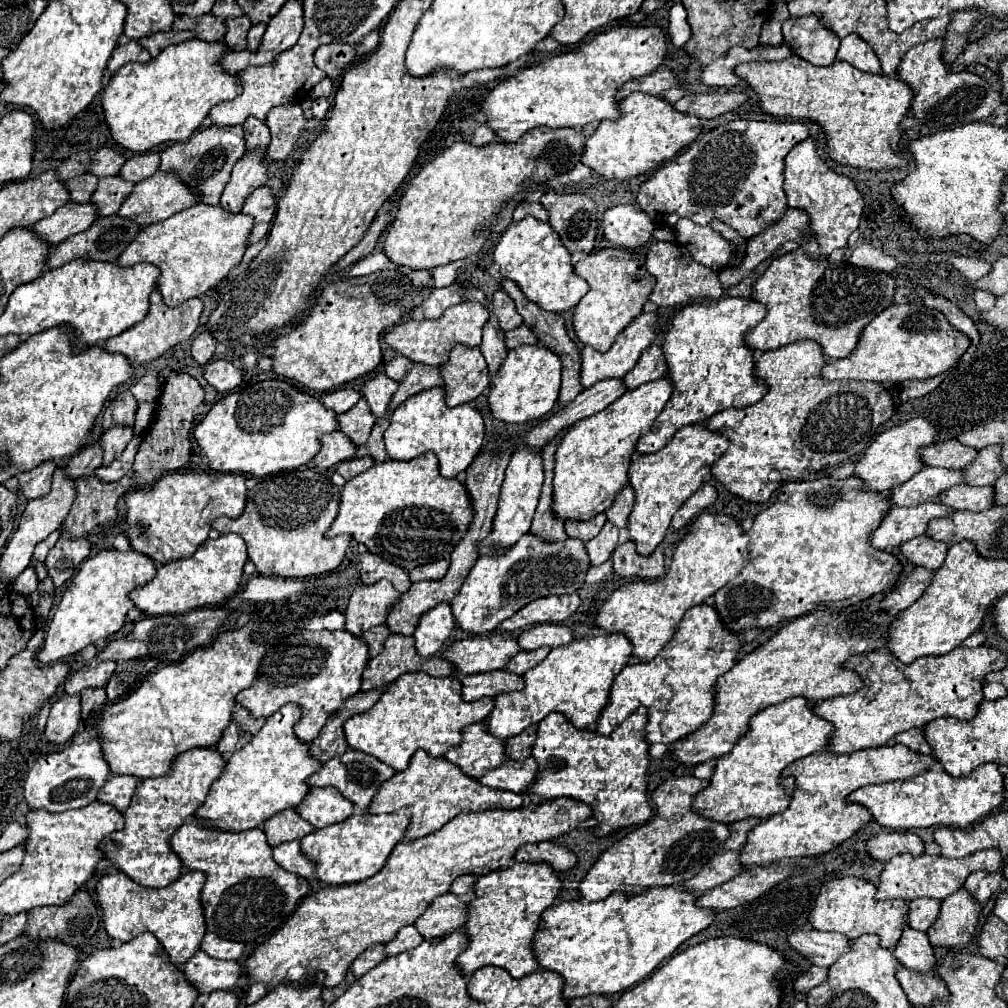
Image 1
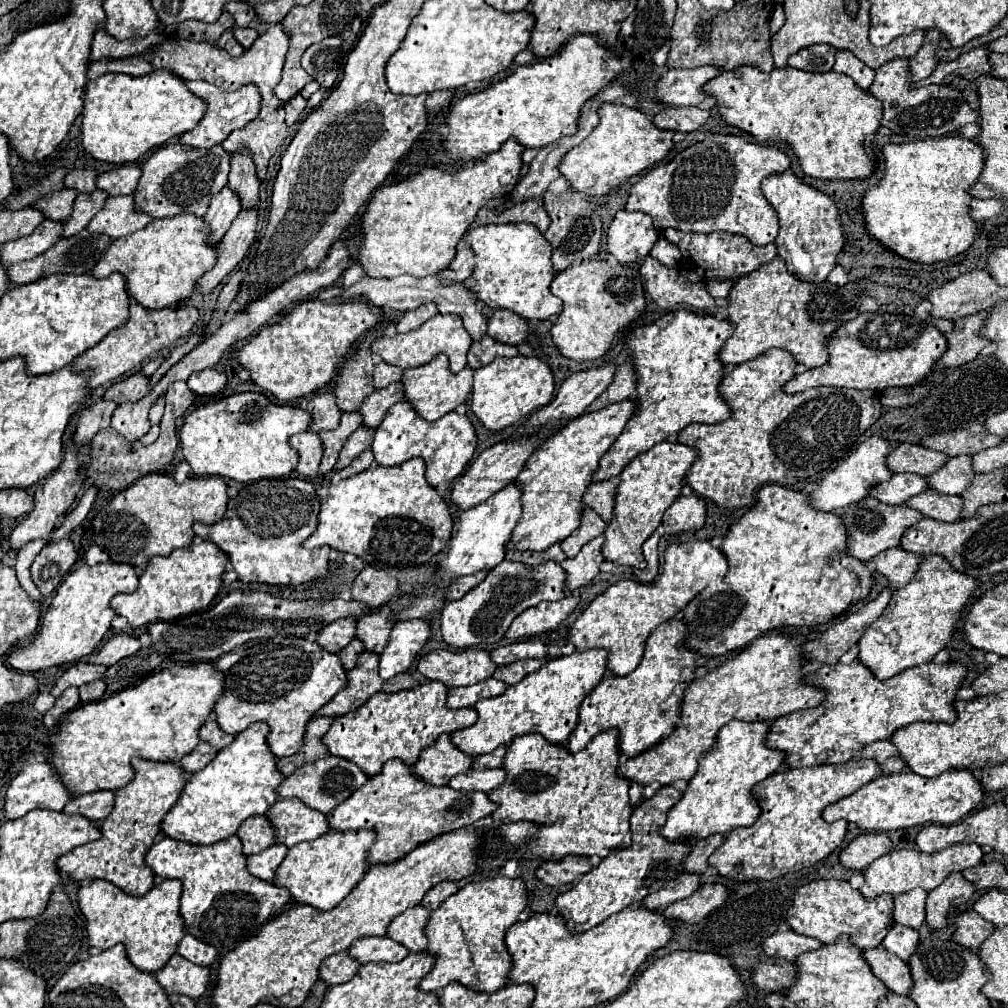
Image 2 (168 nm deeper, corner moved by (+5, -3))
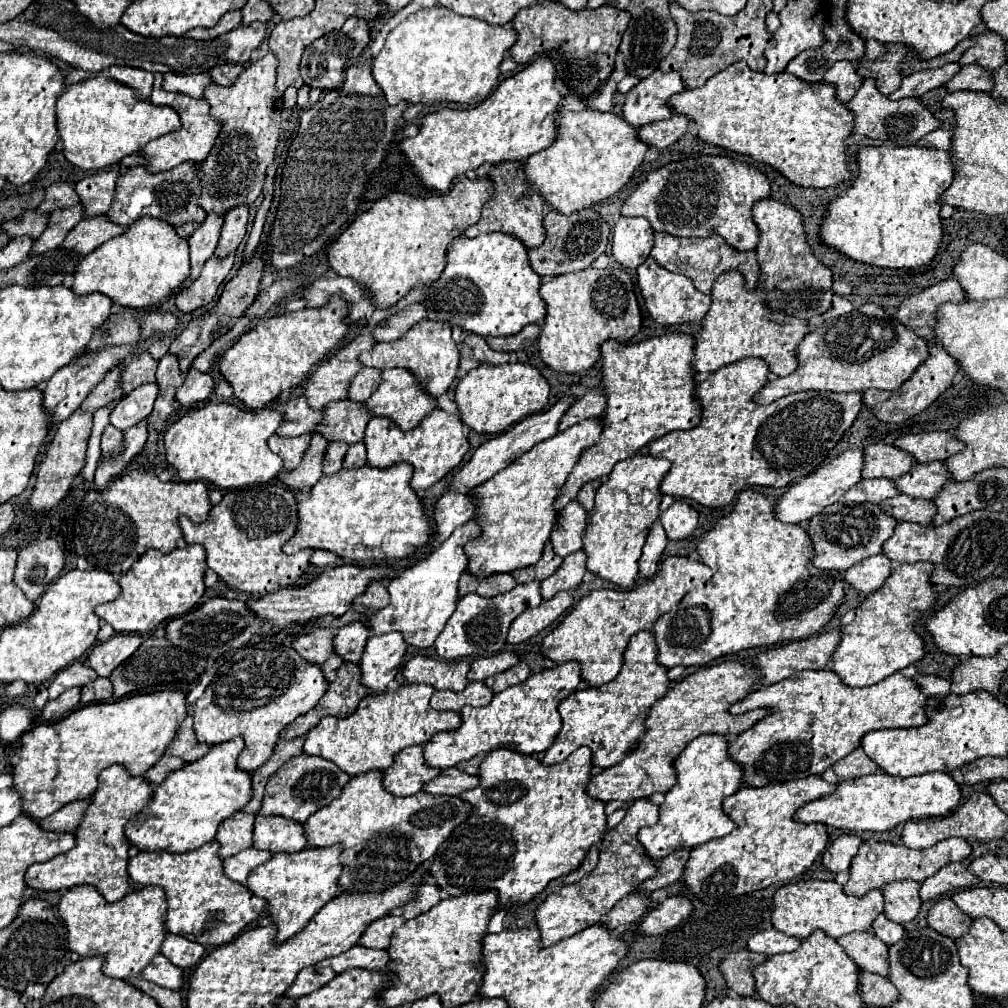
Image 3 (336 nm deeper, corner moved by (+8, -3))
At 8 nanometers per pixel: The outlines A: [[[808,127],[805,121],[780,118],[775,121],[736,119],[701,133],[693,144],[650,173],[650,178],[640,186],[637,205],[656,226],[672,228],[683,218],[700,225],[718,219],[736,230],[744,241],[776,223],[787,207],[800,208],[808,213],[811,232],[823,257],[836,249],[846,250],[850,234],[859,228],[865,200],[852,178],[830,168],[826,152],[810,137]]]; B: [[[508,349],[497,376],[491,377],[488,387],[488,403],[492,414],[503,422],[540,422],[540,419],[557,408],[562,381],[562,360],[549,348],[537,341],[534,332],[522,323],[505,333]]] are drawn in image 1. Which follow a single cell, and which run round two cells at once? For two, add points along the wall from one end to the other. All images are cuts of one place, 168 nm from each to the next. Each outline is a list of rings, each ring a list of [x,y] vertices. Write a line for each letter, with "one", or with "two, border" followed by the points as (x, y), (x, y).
A: two, border (809, 137), (802, 139), (784, 158), (782, 189), (787, 206)
B: two, border (537, 342), (533, 344), (524, 343), (508, 349)

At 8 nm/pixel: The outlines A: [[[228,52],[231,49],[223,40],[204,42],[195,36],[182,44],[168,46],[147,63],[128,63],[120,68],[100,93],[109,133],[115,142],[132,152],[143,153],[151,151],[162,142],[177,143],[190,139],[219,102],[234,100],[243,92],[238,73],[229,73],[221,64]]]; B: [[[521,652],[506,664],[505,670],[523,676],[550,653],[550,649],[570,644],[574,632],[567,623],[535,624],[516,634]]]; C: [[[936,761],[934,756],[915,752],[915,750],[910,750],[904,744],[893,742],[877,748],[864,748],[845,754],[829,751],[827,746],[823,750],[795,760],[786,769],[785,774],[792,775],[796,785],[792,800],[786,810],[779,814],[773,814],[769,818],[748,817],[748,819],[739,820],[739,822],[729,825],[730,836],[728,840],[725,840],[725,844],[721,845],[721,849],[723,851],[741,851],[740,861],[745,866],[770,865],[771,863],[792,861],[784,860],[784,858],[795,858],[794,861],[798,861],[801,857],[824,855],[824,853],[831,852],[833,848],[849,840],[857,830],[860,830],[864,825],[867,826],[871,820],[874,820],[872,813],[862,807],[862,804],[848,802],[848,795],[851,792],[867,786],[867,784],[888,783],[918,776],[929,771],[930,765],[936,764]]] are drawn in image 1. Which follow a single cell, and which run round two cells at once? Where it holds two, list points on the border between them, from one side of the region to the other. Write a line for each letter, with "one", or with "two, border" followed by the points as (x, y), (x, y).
A: one
B: two, border (549, 649), (543, 646), (535, 650), (521, 651)
C: two, border (761, 819), (747, 834), (741, 850)

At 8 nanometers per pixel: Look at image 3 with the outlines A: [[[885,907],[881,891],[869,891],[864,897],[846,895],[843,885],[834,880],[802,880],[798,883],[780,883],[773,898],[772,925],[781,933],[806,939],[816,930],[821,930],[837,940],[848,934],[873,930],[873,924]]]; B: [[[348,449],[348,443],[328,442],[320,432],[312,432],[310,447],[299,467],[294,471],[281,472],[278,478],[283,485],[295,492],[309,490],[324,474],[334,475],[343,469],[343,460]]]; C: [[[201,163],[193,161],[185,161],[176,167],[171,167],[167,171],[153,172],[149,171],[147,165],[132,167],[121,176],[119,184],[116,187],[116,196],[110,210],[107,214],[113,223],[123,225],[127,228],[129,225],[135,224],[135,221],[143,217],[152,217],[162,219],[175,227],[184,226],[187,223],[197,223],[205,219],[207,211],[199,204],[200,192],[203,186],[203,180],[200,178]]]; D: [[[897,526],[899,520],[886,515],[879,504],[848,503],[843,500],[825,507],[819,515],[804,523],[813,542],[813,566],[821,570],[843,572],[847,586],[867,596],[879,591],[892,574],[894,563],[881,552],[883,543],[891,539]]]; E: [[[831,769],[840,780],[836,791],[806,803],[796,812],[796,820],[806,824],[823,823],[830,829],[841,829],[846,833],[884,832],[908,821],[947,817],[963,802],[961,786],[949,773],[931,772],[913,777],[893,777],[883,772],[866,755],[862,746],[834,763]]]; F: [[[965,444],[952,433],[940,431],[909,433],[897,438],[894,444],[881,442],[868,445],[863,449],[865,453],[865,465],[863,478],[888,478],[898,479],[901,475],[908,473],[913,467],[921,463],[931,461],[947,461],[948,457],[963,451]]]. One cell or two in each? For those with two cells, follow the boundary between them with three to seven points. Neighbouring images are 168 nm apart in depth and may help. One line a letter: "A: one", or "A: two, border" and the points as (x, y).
A: one
B: two, border (329, 442), (325, 448), (324, 465), (322, 467), (324, 473)
C: one
D: two, border (880, 553), (863, 558), (843, 572)
E: two, border (881, 771), (877, 770), (862, 776), (840, 780)
F: two, border (892, 444), (908, 452), (918, 463)

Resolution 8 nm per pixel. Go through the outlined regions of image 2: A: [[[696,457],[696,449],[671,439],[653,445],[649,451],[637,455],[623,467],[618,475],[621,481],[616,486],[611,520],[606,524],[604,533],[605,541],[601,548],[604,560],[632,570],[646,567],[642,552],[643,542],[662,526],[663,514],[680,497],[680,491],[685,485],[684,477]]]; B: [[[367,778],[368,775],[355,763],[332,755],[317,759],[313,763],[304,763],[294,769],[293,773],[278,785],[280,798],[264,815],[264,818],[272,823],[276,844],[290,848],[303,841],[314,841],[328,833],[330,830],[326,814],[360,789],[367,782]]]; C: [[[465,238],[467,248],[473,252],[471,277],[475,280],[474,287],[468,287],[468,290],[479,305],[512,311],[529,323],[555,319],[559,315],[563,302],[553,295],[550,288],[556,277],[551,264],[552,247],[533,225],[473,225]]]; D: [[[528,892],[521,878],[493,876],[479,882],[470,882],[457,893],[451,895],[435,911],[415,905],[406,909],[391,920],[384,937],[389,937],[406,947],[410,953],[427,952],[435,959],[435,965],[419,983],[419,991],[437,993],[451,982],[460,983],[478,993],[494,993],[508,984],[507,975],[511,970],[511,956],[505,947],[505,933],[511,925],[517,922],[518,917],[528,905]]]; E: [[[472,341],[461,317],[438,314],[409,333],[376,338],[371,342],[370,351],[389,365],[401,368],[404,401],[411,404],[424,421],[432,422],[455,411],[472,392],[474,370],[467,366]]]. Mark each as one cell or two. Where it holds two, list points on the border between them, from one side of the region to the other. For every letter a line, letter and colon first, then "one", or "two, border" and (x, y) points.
A: one
B: two, border (280, 798), (298, 798), (307, 806), (325, 814)
C: one
D: two, border (432, 911), (423, 929), (427, 939), (424, 951)
E: two, border (466, 366), (453, 373), (449, 369), (445, 355), (439, 353), (424, 364), (402, 370)

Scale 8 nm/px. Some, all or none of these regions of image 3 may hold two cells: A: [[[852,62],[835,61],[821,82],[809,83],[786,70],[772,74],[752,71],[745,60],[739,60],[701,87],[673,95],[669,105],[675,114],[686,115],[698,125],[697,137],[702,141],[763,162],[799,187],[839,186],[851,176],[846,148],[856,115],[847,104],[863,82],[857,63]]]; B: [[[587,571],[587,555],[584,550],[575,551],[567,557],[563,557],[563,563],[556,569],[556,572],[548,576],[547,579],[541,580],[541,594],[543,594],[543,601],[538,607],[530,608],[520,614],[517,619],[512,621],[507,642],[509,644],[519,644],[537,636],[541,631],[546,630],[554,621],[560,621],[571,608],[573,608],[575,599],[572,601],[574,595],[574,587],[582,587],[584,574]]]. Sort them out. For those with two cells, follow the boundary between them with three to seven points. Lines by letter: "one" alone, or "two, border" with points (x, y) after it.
A: two, border (822, 81), (831, 82), (835, 87), (835, 95), (846, 104)
B: two, border (571, 592), (560, 590), (550, 598), (543, 600)

